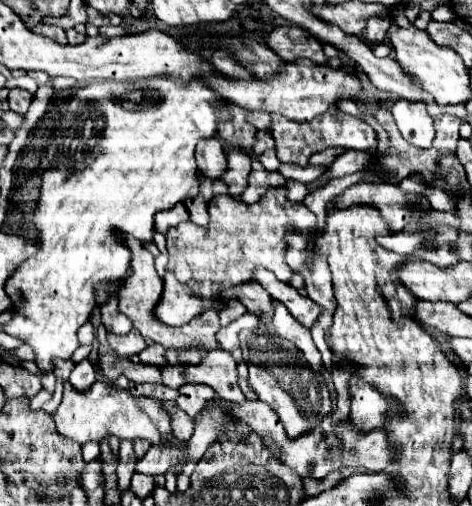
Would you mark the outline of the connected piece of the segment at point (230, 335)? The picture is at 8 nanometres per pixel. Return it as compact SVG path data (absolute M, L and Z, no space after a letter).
M243 314L245 320L237 320L233 324L229 324L227 328L221 328L219 334L215 334L215 338L219 338L219 348L221 350L229 350L237 362L243 362L241 358L241 346L239 346L239 340L237 340L237 334L243 330L243 328L249 328L249 326L259 326L259 320L257 316L253 314Z

